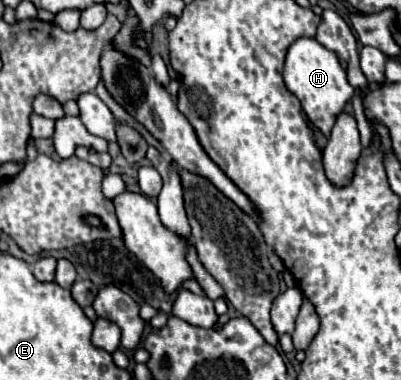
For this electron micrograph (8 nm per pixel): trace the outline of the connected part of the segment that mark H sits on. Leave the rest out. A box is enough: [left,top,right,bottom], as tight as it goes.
[283,38,357,134]

